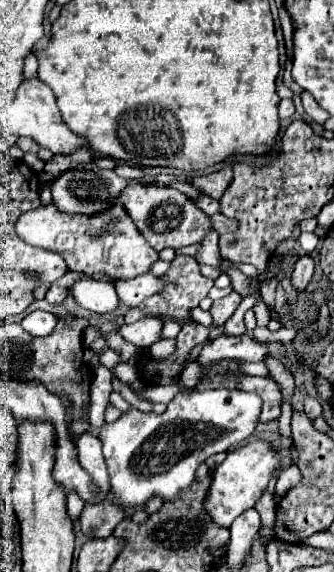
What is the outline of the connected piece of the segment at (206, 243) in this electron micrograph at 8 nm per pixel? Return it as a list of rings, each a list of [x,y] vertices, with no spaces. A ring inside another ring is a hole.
[[[210,232],[210,236],[206,236],[206,240],[202,240],[202,248],[196,254],[196,260],[200,260],[200,264],[210,264],[214,268],[218,268],[220,264],[220,252],[218,252],[218,234]]]

